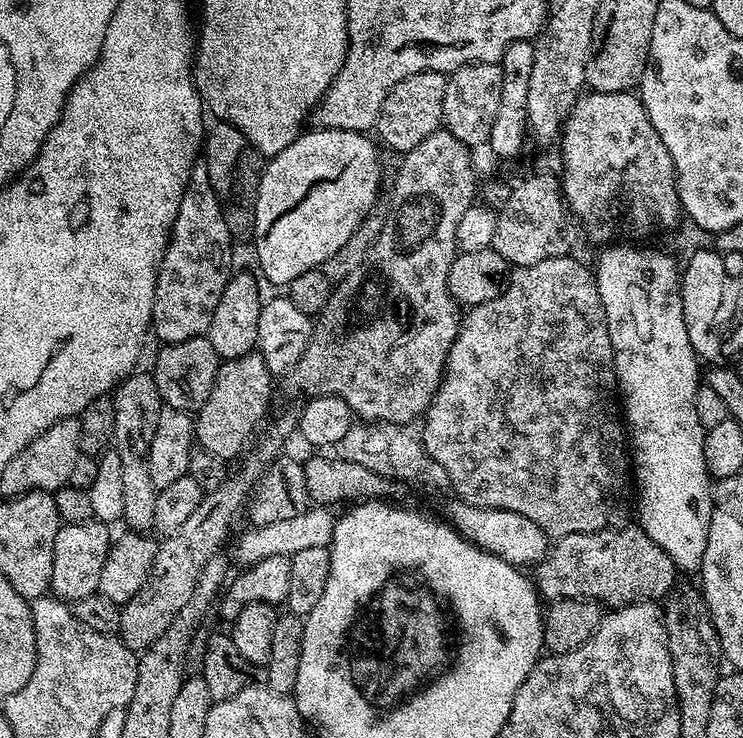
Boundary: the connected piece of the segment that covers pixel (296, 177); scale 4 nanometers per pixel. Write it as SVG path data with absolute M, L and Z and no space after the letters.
M320 128L316 132L305 131L286 150L282 150L277 156L271 157L267 161L264 173L262 174L262 186L258 190L258 206L256 207L256 234L254 245L256 244L256 260L260 263L260 268L264 271L264 276L272 284L286 286L298 274L302 274L311 268L320 268L326 258L330 258L354 234L354 230L364 221L365 216L373 211L376 204L376 191L380 188L380 156L376 153L376 148L367 139L363 132L347 132L341 128Z

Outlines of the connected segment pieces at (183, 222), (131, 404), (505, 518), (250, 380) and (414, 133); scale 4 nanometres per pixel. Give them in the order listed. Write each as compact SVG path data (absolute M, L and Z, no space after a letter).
M198 162L192 167L178 206L178 218L156 275L150 328L154 336L156 332L161 345L186 342L207 333L214 310L222 298L222 290L230 279L228 267L232 264L232 247L234 241L226 230L221 197L214 186L210 186L206 166Z
M133 371L120 381L112 396L114 406L114 451L122 462L122 520L133 532L147 533L154 522L154 502L158 489L150 482L148 455L150 442L154 442L154 430L158 430L158 414L162 401L156 379L147 371Z
M452 498L448 504L447 523L456 529L461 538L470 541L477 548L489 552L493 556L502 557L513 566L533 565L544 556L548 549L547 533L536 523L514 511L498 510L474 506L459 498Z
M253 350L244 356L223 361L214 378L210 398L206 398L204 405L195 413L195 443L220 461L235 461L249 443L250 437L257 431L256 423L263 418L264 411L272 400L272 380L274 373L268 369L259 351Z
M419 72L394 86L380 111L378 133L397 154L414 150L423 140L441 131L446 120L446 105L450 100L450 80L443 72Z

